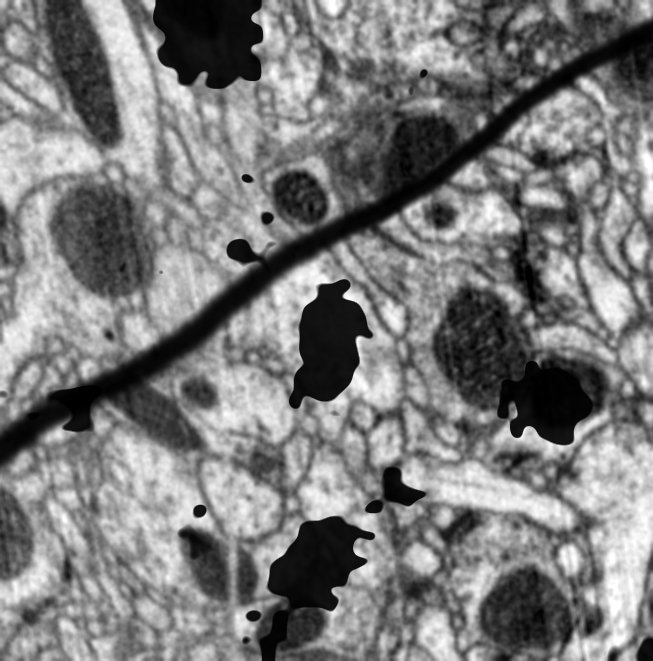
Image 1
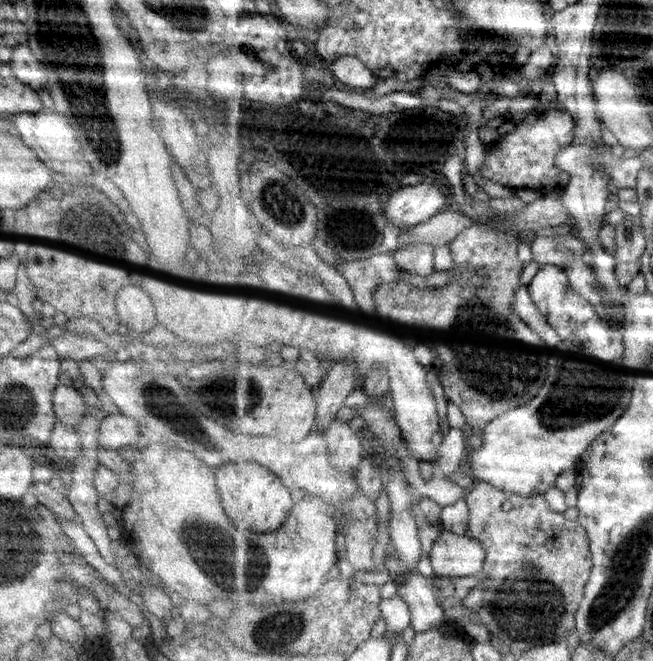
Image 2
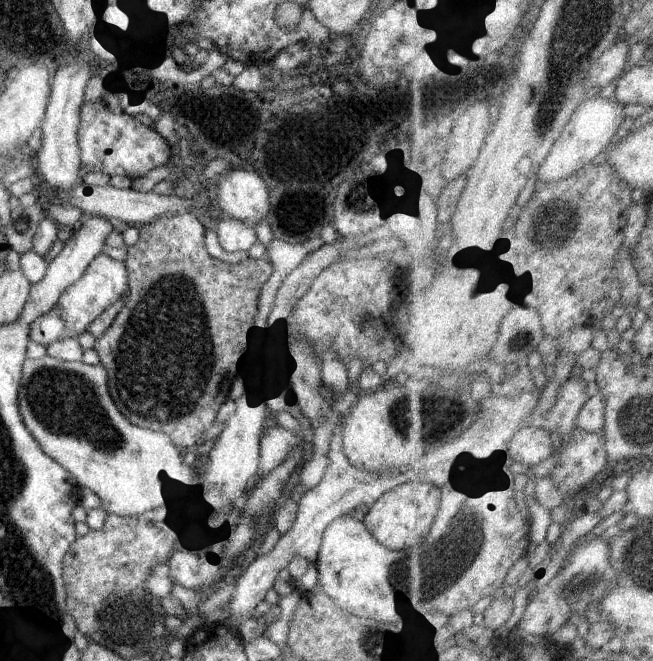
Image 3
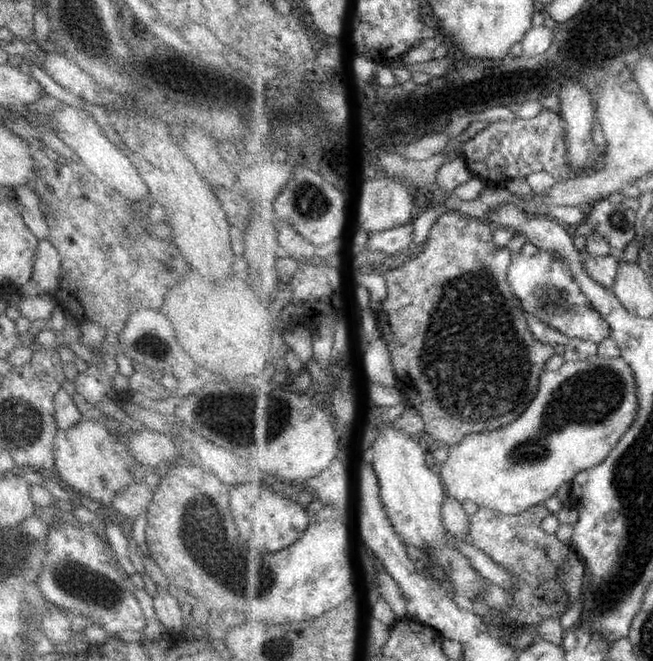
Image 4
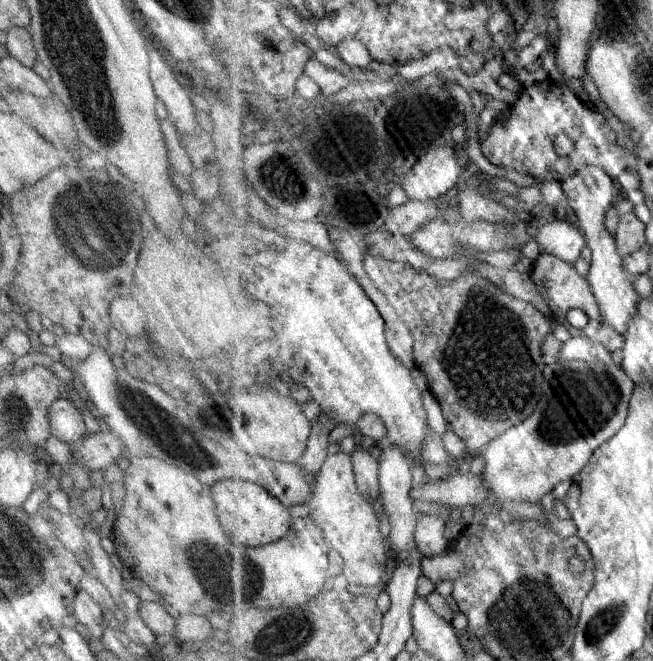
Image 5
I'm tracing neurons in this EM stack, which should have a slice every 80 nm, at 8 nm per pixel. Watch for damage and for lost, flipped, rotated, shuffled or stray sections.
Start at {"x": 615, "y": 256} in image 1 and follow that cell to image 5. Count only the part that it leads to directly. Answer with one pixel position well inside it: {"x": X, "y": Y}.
{"x": 632, "y": 235}

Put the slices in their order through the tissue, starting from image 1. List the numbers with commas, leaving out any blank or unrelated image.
1, 5, 2, 3, 4

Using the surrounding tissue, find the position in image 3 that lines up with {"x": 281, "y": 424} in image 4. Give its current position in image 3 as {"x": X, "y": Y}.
{"x": 394, "y": 423}

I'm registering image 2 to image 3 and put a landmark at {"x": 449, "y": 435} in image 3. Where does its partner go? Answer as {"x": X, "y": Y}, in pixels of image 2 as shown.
{"x": 207, "y": 415}

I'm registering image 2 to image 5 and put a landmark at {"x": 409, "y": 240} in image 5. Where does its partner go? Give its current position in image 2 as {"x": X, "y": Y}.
{"x": 405, "y": 261}

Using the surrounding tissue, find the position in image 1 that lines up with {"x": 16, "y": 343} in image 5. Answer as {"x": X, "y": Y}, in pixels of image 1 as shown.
{"x": 33, "y": 368}

